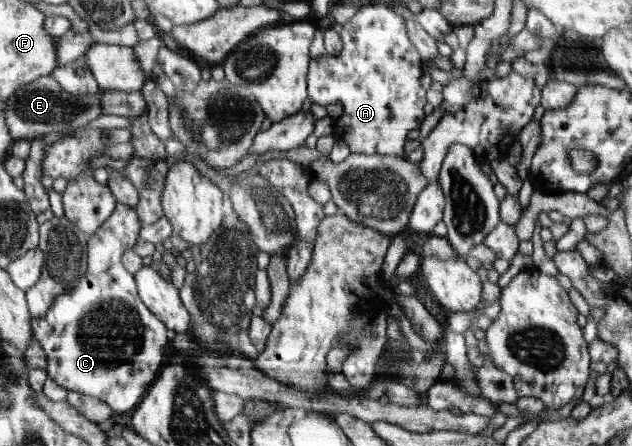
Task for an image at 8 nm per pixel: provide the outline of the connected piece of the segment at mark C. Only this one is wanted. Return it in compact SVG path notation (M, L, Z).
M122 203L117 204L110 219L89 240L87 270L78 284L57 296L44 316L30 318L34 340L41 343L47 355L48 377L66 390L98 398L119 413L133 410L145 398L146 392L165 366L172 337L166 324L159 321L143 304L138 295L137 279L122 263L122 257L134 248L140 238L142 227L139 220L141 218L135 209Z

